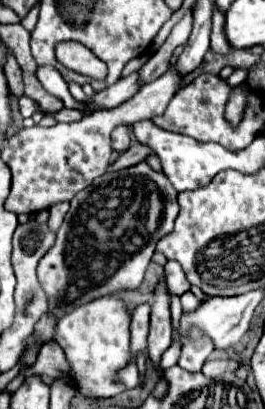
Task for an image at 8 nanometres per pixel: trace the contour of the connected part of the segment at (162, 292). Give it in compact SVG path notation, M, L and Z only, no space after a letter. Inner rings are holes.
M161 282L155 290L155 298L151 304L151 330L149 330L149 358L157 372L161 372L159 356L163 350L171 346L171 314L169 314L169 292L165 282Z

